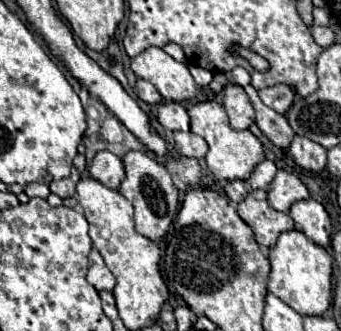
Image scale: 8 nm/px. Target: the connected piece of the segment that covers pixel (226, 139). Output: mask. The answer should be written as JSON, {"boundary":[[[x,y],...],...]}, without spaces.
{"boundary":[[[204,101],[196,103],[188,109],[190,113],[190,129],[192,133],[200,135],[208,143],[208,153],[206,153],[206,165],[212,171],[212,175],[218,181],[232,181],[232,179],[242,179],[246,181],[254,167],[264,161],[264,149],[258,137],[254,137],[248,129],[236,131],[228,125],[228,115],[224,107],[216,101]]]}

